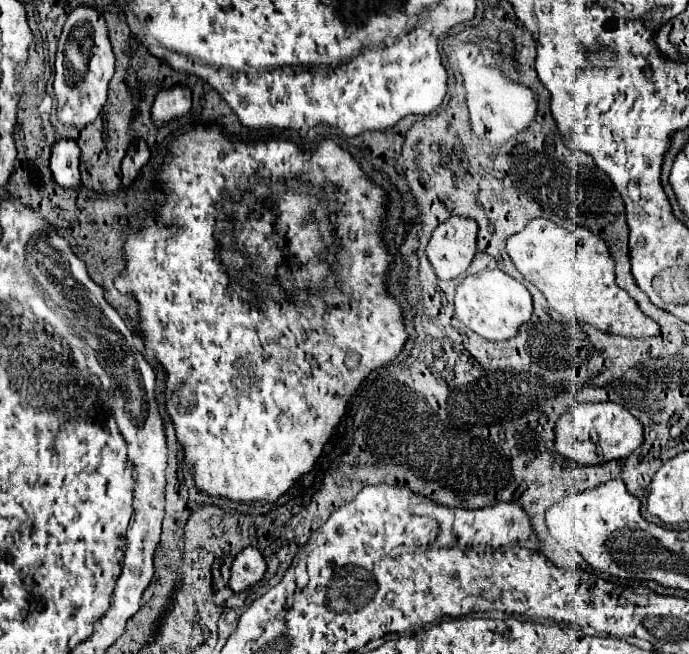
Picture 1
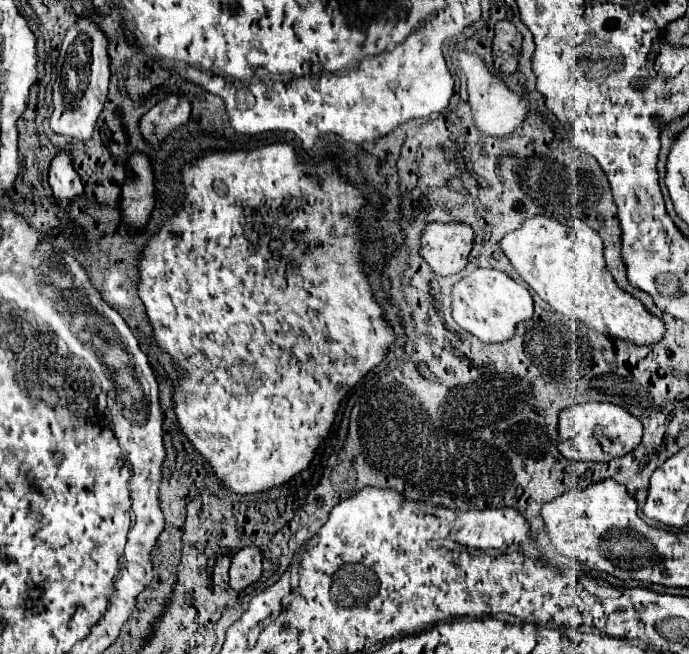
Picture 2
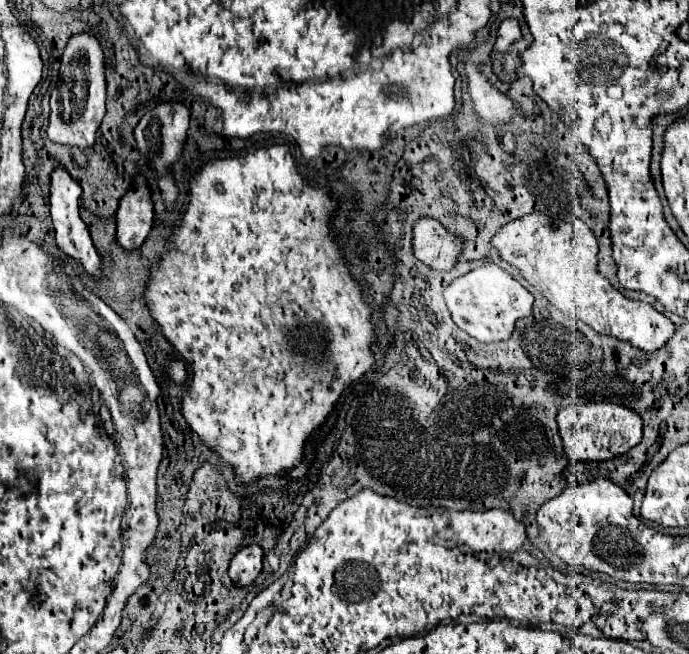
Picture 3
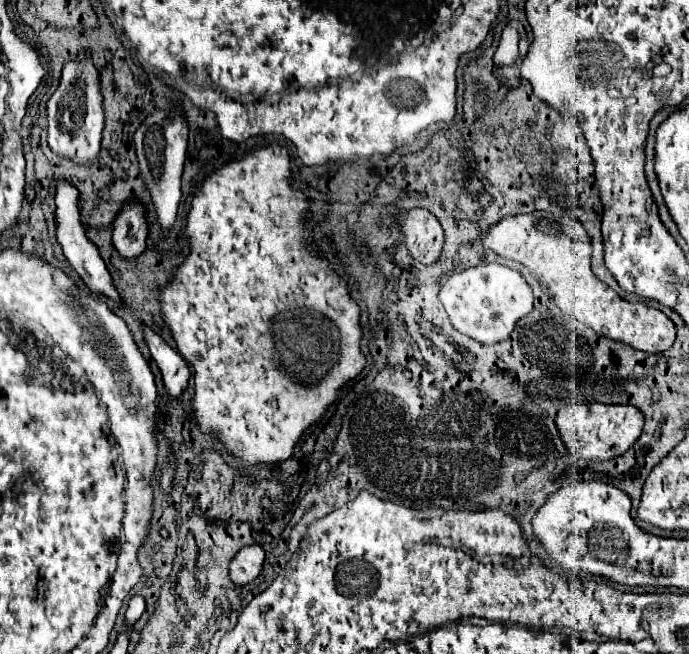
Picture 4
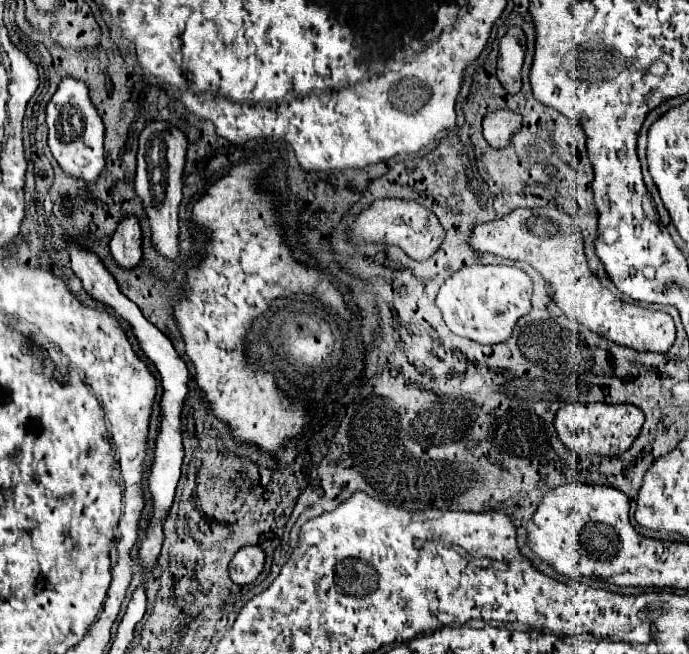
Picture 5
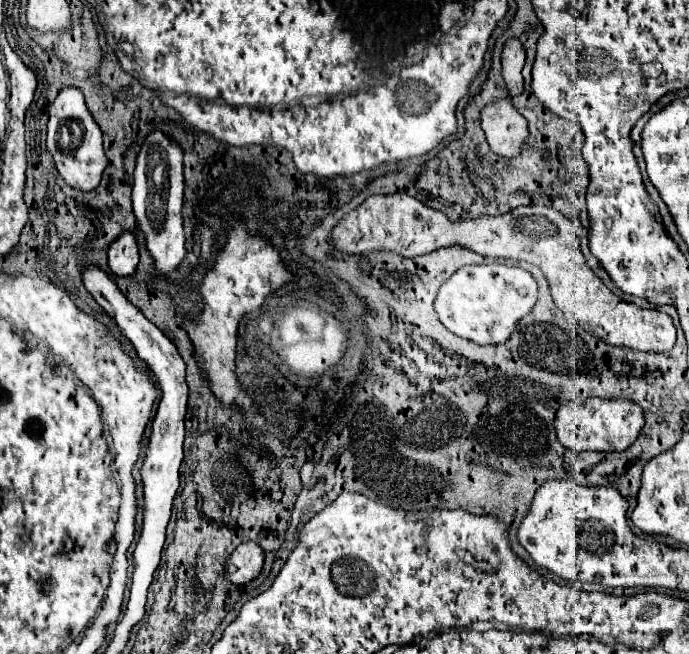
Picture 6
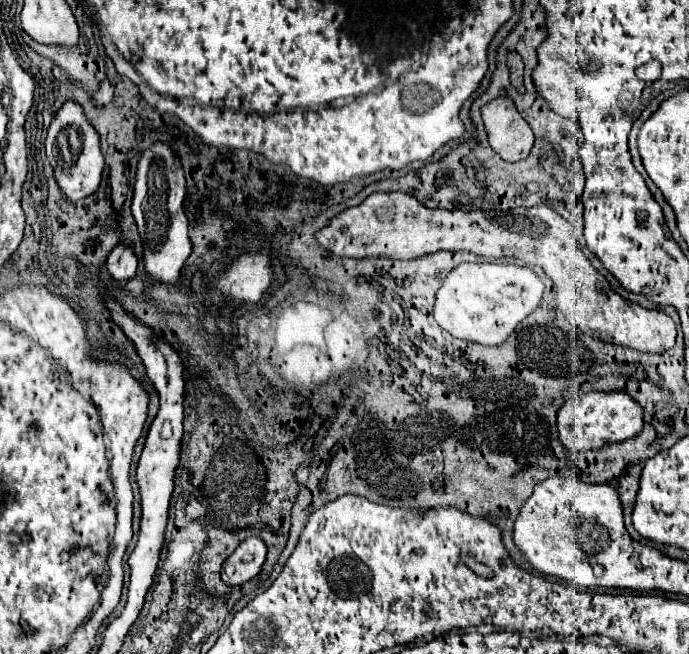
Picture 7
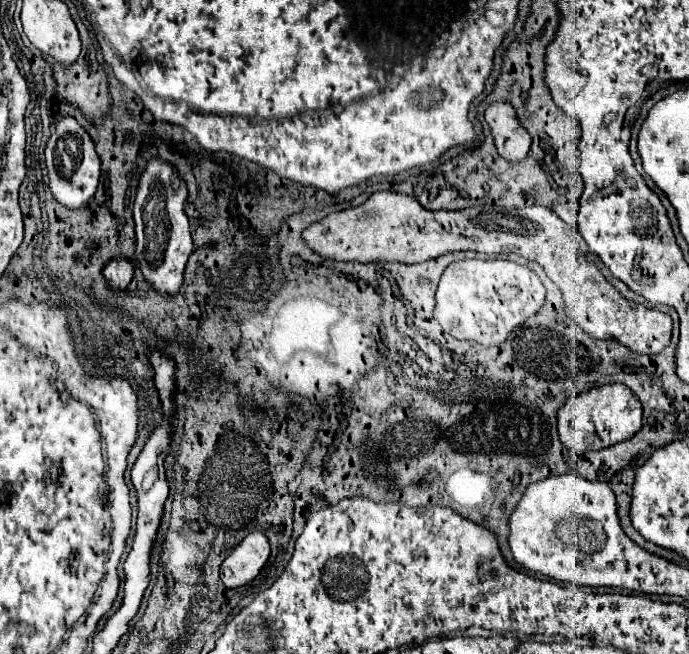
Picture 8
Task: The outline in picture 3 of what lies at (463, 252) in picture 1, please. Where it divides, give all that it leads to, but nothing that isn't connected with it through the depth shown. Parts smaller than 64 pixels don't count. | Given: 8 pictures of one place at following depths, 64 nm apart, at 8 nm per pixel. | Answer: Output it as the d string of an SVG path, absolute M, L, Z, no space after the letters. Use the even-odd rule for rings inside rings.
M420 216L412 226L414 256L436 270L450 270L460 254L458 240L434 218Z

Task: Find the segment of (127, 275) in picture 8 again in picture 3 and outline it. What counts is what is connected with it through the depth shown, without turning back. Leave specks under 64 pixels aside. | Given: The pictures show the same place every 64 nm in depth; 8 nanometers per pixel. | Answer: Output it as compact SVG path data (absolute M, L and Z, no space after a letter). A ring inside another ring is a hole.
M136 178L134 188L120 200L116 212L116 242L124 250L136 250L152 230L152 200L146 178Z

